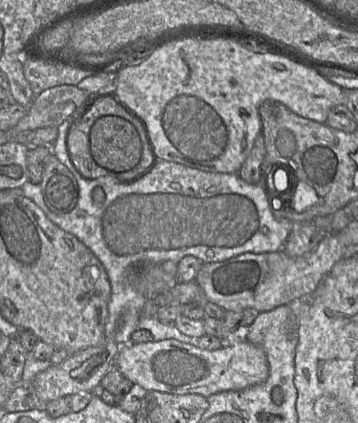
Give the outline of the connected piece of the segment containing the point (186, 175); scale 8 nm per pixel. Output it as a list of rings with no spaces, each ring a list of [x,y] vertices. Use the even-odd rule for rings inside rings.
[[[75,111],[74,114],[66,119],[63,123],[61,123],[58,126],[58,135],[54,143],[50,146],[52,153],[57,157],[57,159],[64,164],[68,170],[72,173],[74,178],[76,179],[77,185],[78,185],[78,199],[76,206],[74,209],[68,213],[65,214],[57,214],[53,211],[51,211],[42,196],[41,192],[41,186],[40,184],[33,184],[30,181],[27,181],[23,184],[23,186],[20,188],[22,191],[23,196],[29,198],[32,200],[47,216],[47,218],[57,225],[62,230],[74,235],[79,241],[81,241],[87,248],[89,248],[92,253],[100,260],[100,262],[103,264],[109,282],[111,286],[111,294],[108,301],[108,320],[105,326],[105,338],[115,338],[116,343],[119,345],[119,347],[122,347],[124,345],[127,345],[131,343],[131,334],[136,330],[139,329],[147,329],[151,334],[154,341],[160,341],[165,339],[175,339],[178,341],[181,341],[183,343],[189,343],[194,346],[198,345],[198,338],[187,336],[183,333],[181,333],[174,324],[163,324],[160,322],[156,317],[146,317],[141,316],[141,310],[145,304],[145,302],[148,300],[146,297],[138,292],[127,280],[127,269],[136,263],[140,262],[153,262],[153,263],[160,263],[164,261],[174,261],[178,263],[183,257],[185,256],[194,256],[198,259],[200,259],[203,263],[212,263],[212,262],[221,262],[224,260],[228,260],[230,258],[233,258],[235,256],[244,254],[244,253],[267,253],[267,252],[274,252],[282,249],[284,246],[289,234],[291,233],[293,227],[295,226],[295,223],[291,222],[288,219],[277,219],[271,210],[270,207],[270,201],[268,198],[268,195],[263,187],[261,187],[258,184],[249,184],[242,180],[238,173],[214,173],[214,172],[206,172],[202,171],[196,168],[188,167],[179,163],[170,162],[166,160],[156,159],[156,162],[154,165],[146,171],[143,175],[139,176],[135,180],[131,182],[121,182],[118,179],[114,177],[100,177],[97,179],[86,179],[84,178],[78,170],[74,167],[72,164],[68,151],[67,151],[67,135],[68,131],[71,127],[71,125],[79,118],[79,114],[81,111]],[[96,187],[100,187],[105,192],[105,200],[104,202],[98,204],[94,202],[92,198],[92,192]]]

